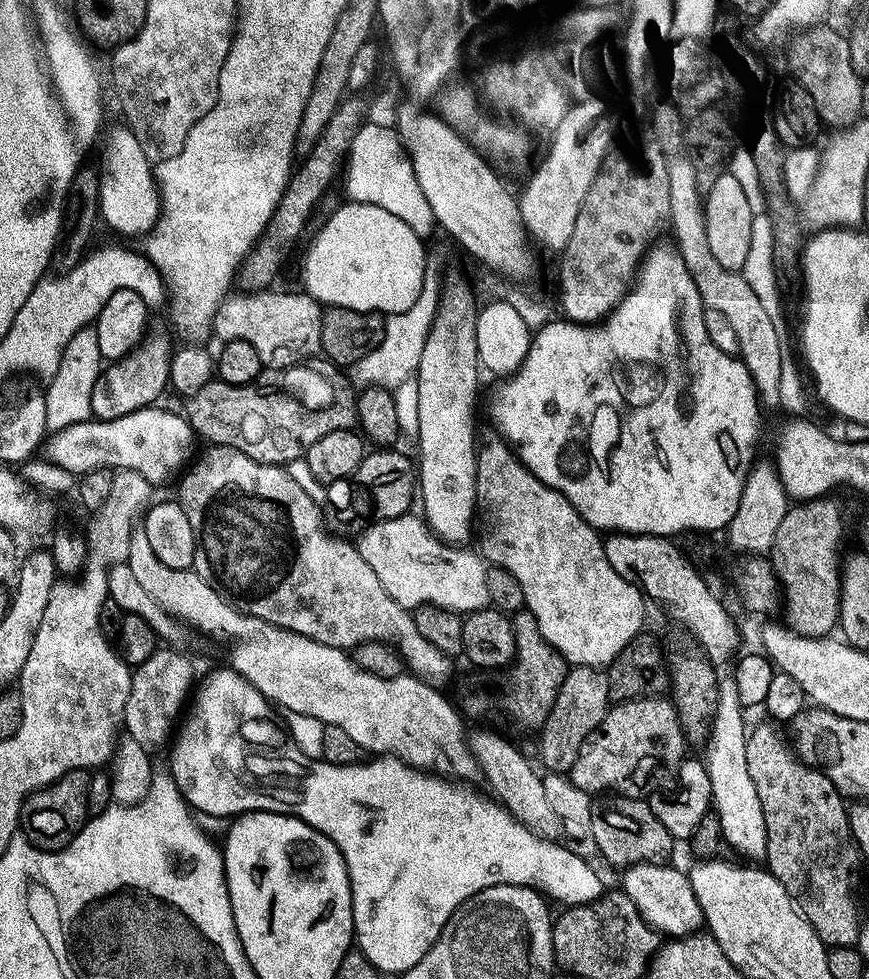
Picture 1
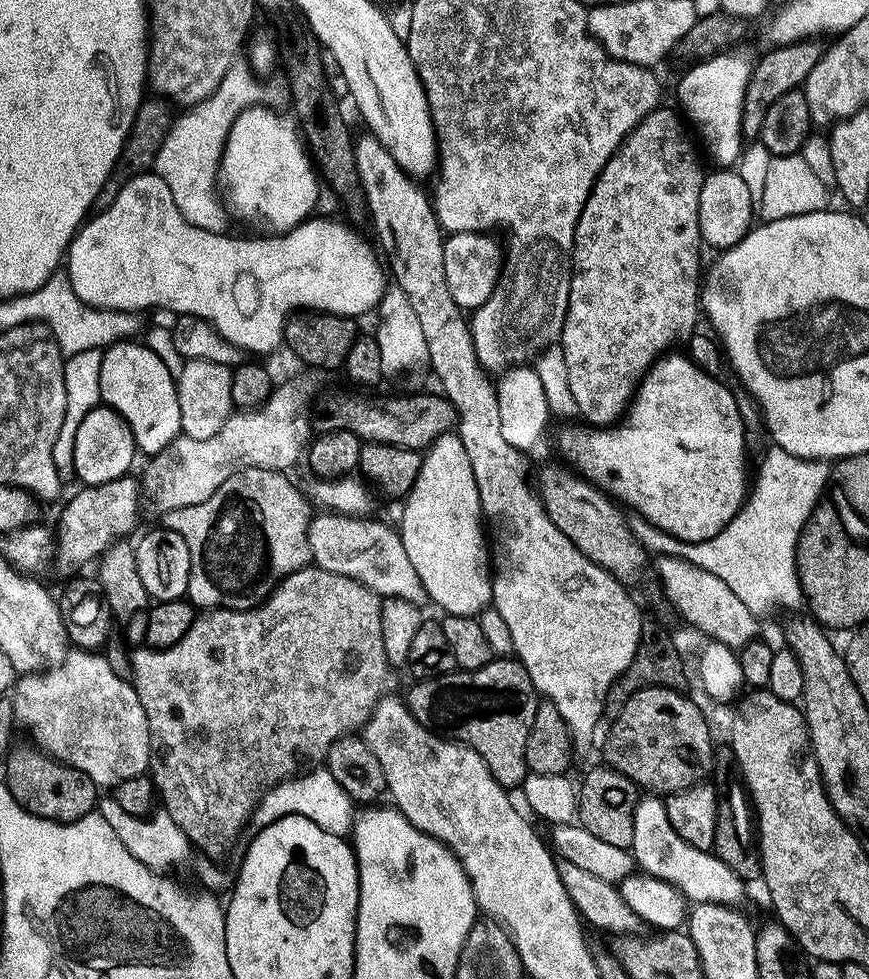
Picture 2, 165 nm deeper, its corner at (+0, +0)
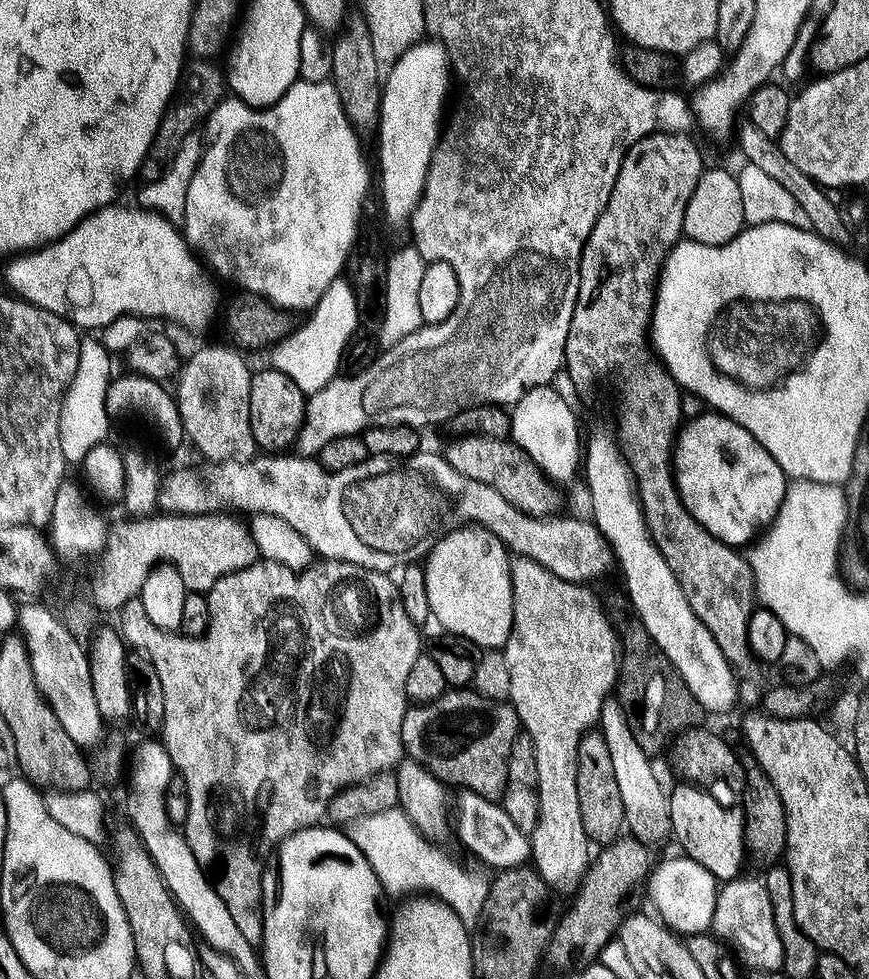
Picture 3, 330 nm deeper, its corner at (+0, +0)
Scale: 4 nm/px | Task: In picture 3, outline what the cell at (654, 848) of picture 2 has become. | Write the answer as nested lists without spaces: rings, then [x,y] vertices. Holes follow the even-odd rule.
[[[615,698],[605,700],[598,724],[602,729],[606,750],[610,750],[610,762],[614,762],[614,778],[618,778],[618,794],[622,794],[627,831],[649,846],[655,846],[659,840],[669,839],[672,823],[668,813],[666,788],[660,785],[660,780],[652,769],[653,761],[632,736],[619,700]]]

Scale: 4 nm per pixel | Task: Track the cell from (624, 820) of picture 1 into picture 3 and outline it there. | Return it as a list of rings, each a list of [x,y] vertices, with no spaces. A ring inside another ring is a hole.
[[[590,730],[581,738],[576,759],[576,777],[582,826],[589,841],[596,846],[612,843],[625,827],[624,807],[622,794],[618,794],[618,778],[614,778],[614,762],[610,762],[610,750],[606,750],[606,742],[599,731]]]

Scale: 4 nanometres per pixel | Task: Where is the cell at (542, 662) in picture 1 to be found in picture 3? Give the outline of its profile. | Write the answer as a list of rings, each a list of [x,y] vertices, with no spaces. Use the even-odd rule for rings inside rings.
[[[449,687],[437,700],[425,704],[413,703],[404,711],[402,718],[402,742],[407,759],[421,764],[430,774],[434,774],[445,786],[458,784],[458,788],[473,792],[487,800],[500,802],[510,783],[508,779],[507,759],[510,758],[510,746],[515,735],[521,732],[520,719],[511,703],[502,700],[488,700],[471,687]]]

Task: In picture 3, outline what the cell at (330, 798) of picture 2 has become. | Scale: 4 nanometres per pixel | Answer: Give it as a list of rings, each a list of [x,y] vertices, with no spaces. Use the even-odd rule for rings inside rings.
[[[397,806],[382,810],[382,814],[370,814],[366,818],[351,821],[346,834],[350,842],[362,850],[366,862],[370,862],[374,874],[378,874],[380,884],[389,897],[431,894],[435,899],[449,904],[465,925],[475,925],[486,902],[489,881],[463,868],[450,853],[443,852],[440,846],[425,838],[414,822],[410,822],[403,808]]]

